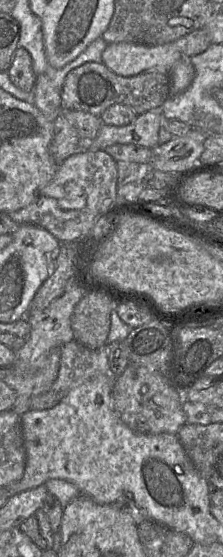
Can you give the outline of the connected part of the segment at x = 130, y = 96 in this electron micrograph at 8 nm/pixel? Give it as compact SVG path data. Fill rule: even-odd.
M87 62L66 75L60 95L62 112L82 110L101 116L109 106L124 104L139 115L150 110L160 110L170 96L170 78L168 72L157 70L144 71L135 76L121 76L109 70L102 62Z

